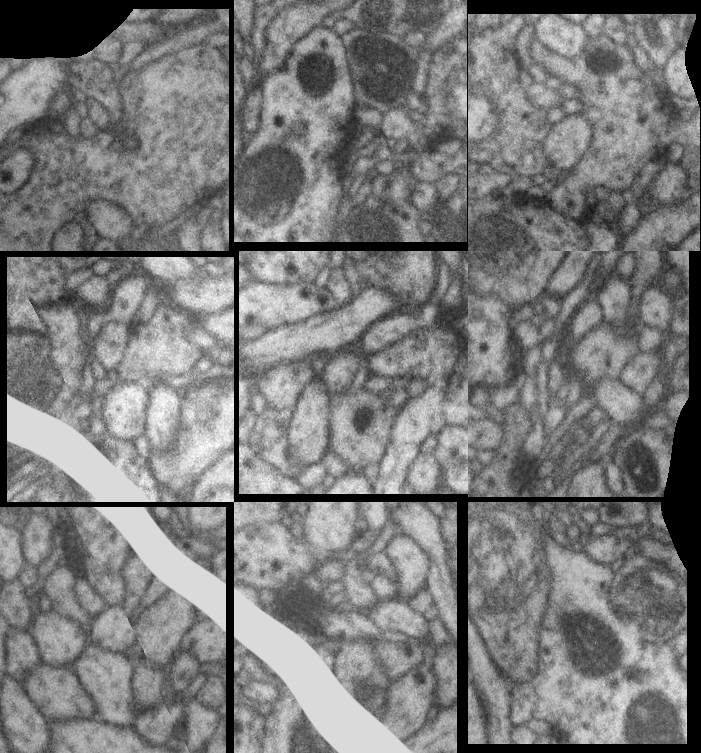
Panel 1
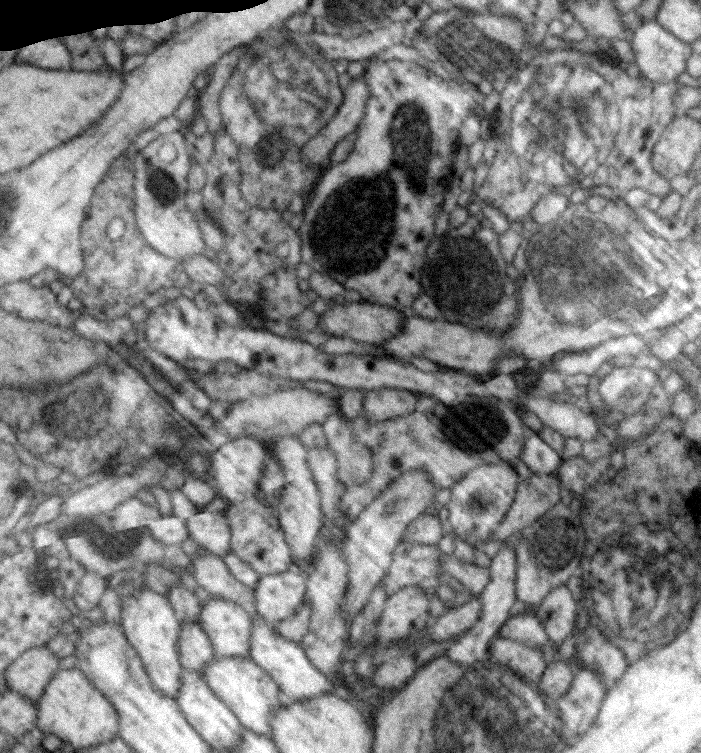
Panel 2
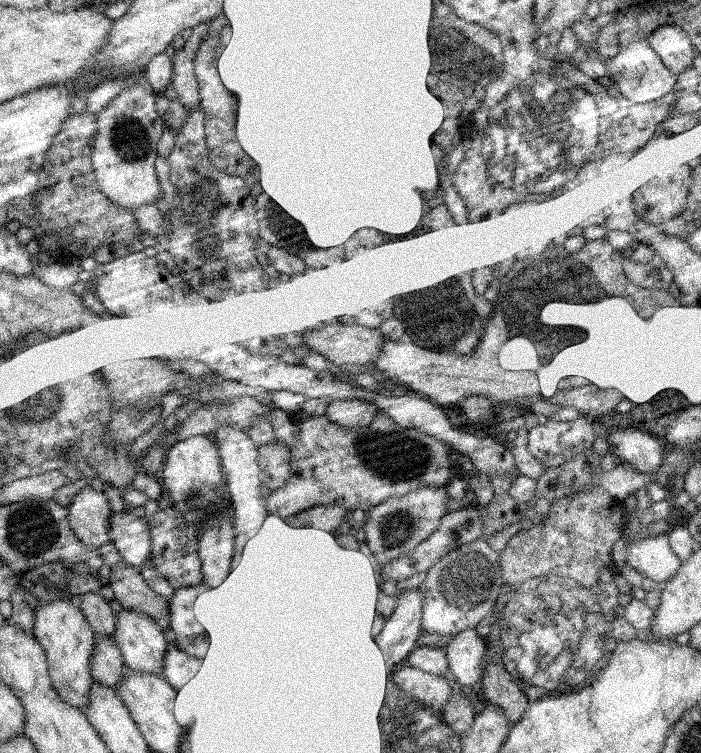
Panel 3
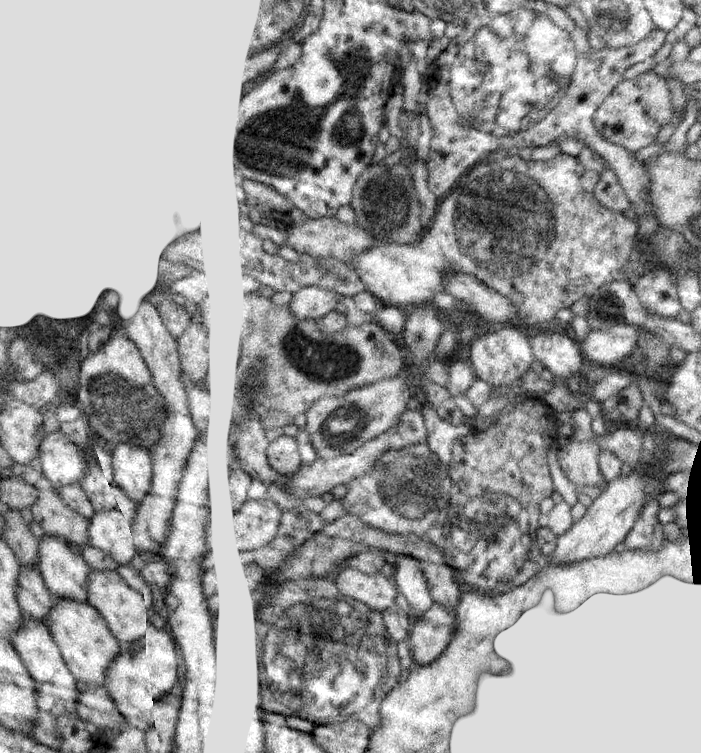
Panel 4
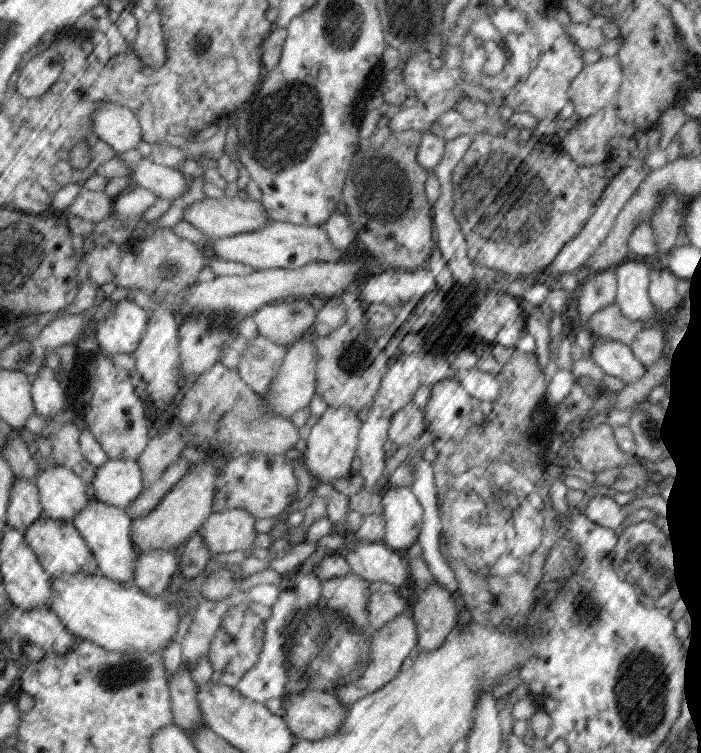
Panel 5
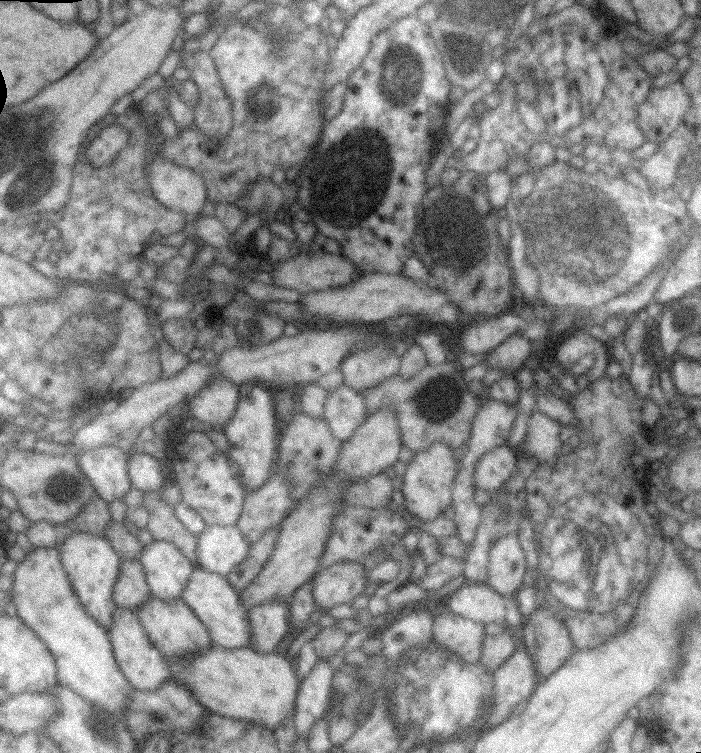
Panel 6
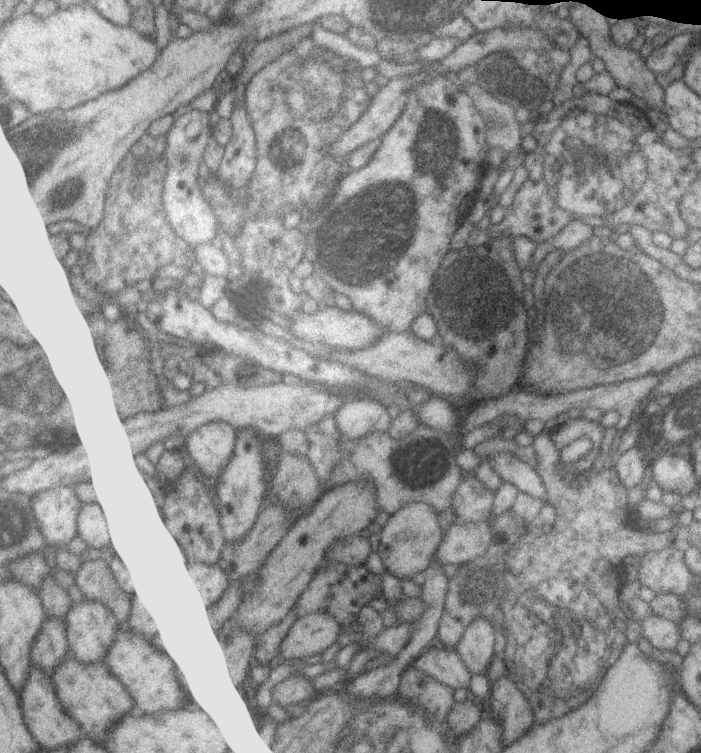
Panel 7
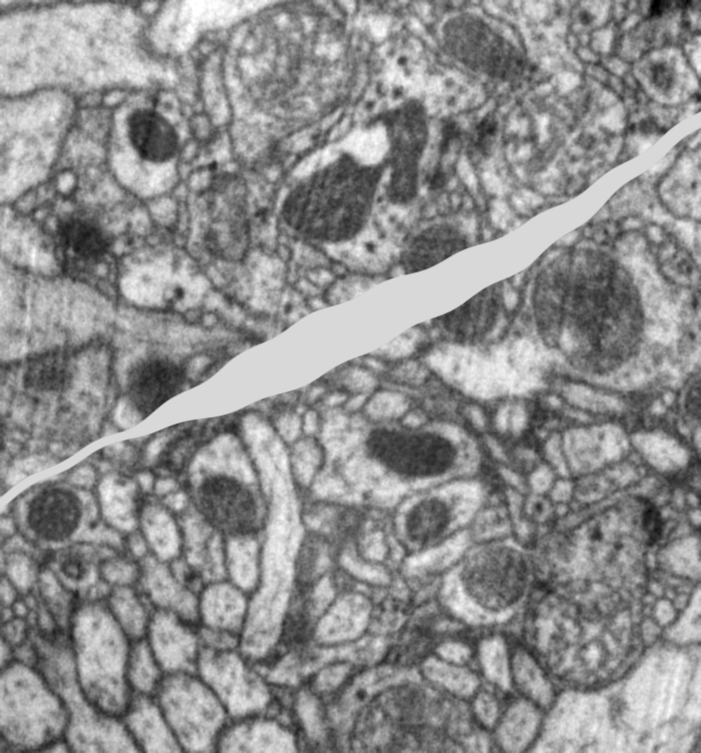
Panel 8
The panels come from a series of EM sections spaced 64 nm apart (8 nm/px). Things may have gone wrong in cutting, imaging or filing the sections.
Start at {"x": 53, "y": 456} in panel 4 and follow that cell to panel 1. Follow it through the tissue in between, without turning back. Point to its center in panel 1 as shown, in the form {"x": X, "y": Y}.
{"x": 37, "y": 533}

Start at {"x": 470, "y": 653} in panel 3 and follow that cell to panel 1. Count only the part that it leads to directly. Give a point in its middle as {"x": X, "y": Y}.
{"x": 410, "y": 560}

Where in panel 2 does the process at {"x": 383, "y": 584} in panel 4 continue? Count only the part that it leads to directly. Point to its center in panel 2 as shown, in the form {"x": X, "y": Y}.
{"x": 530, "y": 662}

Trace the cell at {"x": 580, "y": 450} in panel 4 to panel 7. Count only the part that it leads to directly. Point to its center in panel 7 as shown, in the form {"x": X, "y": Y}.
{"x": 665, "y": 571}

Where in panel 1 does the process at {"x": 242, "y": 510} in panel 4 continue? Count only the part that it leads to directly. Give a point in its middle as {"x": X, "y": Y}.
{"x": 212, "y": 640}

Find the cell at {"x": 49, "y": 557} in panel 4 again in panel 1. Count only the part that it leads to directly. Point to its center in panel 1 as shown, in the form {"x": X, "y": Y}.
{"x": 62, "y": 641}

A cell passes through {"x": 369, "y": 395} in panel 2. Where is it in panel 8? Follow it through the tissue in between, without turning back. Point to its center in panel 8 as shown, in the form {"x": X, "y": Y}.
{"x": 384, "y": 406}

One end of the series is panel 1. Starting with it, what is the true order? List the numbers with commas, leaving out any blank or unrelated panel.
1, 5, 6, 7, 2, 3, 8, 4

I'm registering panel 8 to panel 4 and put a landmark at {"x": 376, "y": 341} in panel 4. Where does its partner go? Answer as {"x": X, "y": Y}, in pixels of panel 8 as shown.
{"x": 459, "y": 435}

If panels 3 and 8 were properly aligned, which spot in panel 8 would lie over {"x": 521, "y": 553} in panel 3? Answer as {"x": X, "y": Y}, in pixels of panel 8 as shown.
{"x": 554, "y": 555}

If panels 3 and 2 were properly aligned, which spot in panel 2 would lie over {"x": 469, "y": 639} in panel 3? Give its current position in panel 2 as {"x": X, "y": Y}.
{"x": 560, "y": 600}

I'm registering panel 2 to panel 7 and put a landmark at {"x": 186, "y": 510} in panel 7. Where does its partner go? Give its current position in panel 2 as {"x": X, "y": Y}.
{"x": 247, "y": 521}

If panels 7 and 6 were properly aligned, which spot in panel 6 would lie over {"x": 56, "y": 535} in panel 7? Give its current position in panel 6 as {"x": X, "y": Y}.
{"x": 115, "y": 492}

